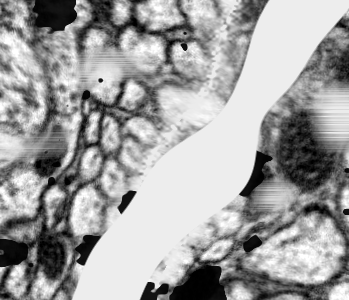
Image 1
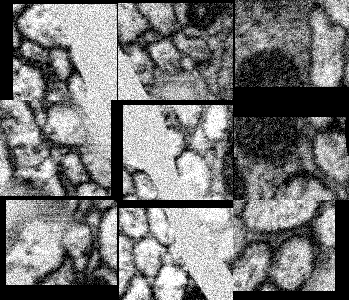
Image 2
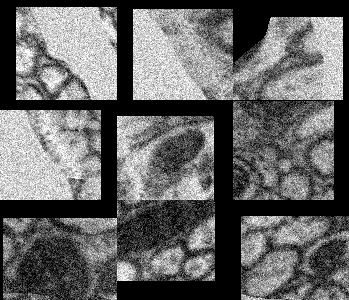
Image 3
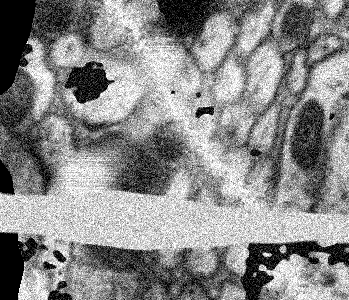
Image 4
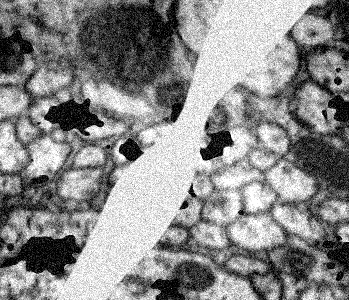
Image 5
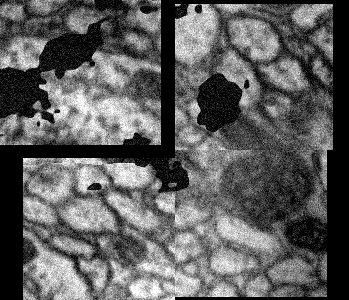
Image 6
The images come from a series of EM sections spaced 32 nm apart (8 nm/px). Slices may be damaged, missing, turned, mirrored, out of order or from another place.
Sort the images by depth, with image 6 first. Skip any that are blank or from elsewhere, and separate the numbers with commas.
6, 5, 4, 3, 2, 1

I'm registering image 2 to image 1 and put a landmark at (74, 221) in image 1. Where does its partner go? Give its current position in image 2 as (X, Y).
(109, 248)

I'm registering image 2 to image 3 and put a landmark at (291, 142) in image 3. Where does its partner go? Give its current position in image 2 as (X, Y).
(206, 83)

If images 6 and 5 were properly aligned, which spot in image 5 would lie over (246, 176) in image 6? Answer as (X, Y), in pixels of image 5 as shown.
(103, 35)

